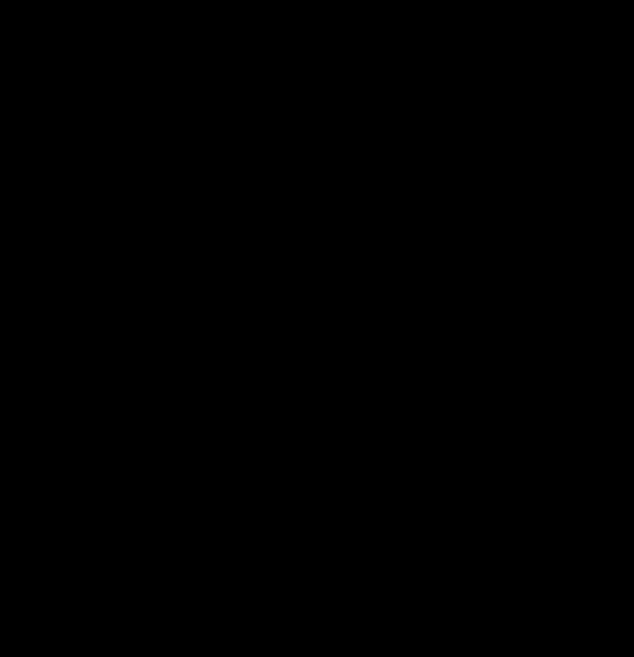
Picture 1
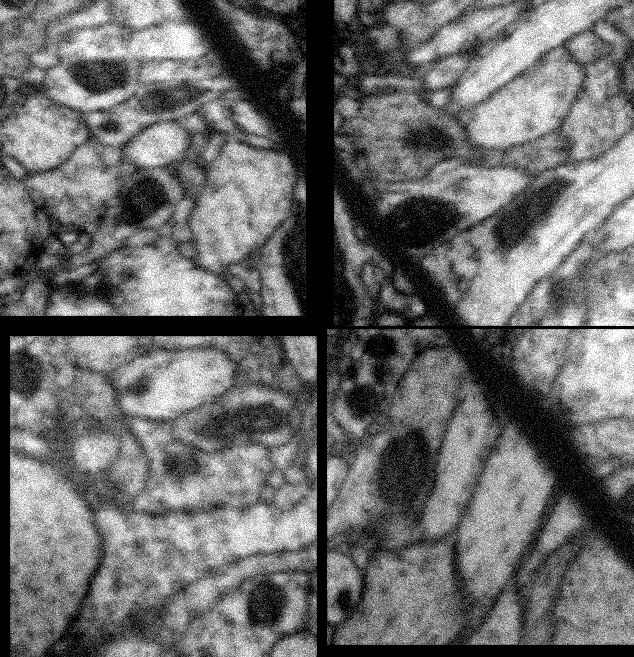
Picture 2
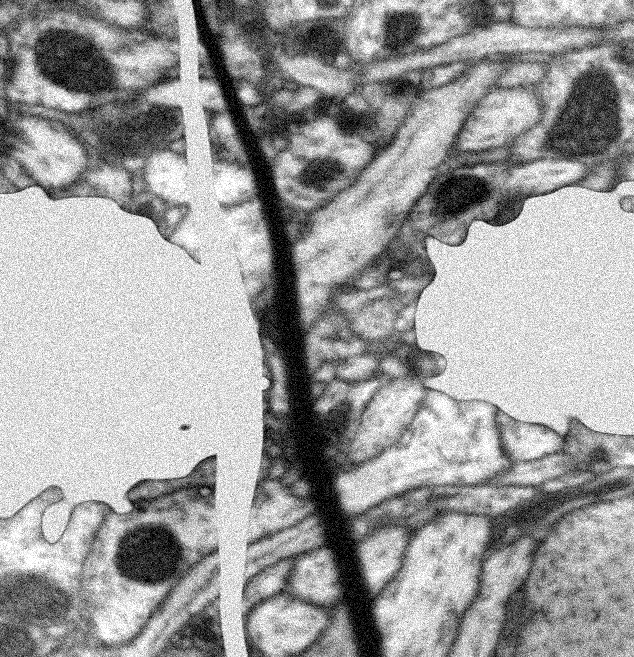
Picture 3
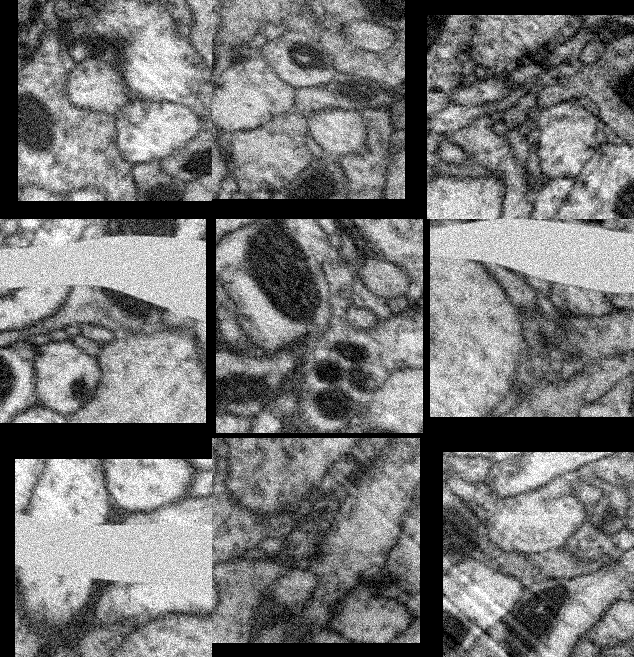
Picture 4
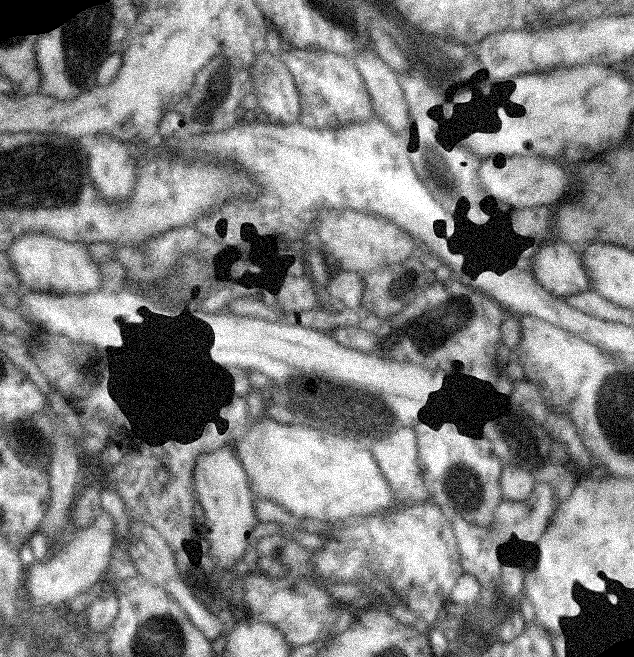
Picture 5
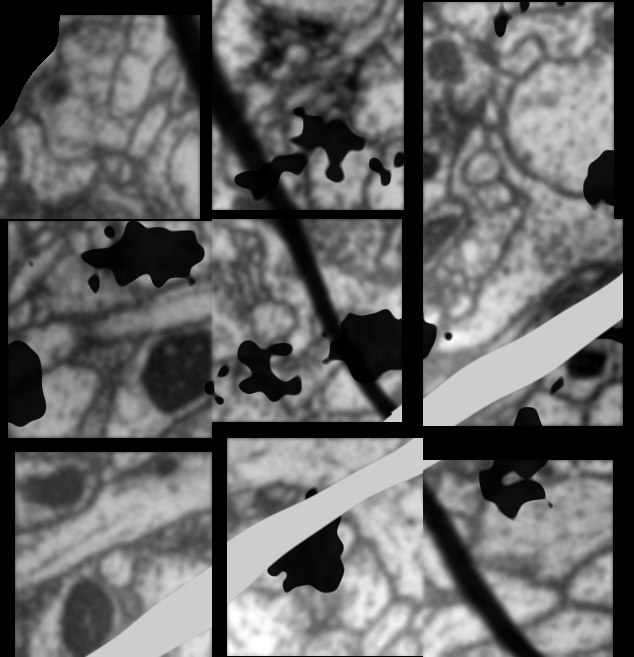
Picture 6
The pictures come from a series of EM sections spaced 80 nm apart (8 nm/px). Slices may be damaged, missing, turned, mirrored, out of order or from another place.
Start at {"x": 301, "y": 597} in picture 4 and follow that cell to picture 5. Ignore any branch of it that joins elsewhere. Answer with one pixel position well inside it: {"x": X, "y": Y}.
{"x": 273, "y": 86}

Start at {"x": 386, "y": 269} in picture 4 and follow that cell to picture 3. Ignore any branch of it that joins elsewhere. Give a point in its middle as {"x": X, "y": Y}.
{"x": 374, "y": 322}

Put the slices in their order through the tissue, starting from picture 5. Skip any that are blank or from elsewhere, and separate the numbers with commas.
5, 3, 6, 2, 4

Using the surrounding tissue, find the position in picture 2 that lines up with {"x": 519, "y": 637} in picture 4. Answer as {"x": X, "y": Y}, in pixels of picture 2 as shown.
{"x": 508, "y": 235}

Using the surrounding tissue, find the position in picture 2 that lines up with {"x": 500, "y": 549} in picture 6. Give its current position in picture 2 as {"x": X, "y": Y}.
{"x": 427, "y": 587}

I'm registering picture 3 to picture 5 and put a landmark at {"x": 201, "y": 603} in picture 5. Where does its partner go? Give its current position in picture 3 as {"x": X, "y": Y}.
{"x": 112, "y": 118}

